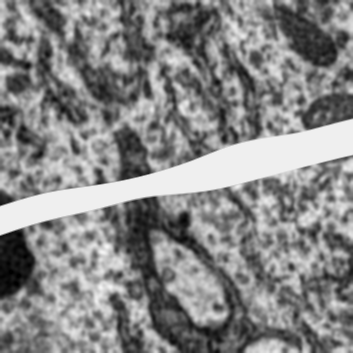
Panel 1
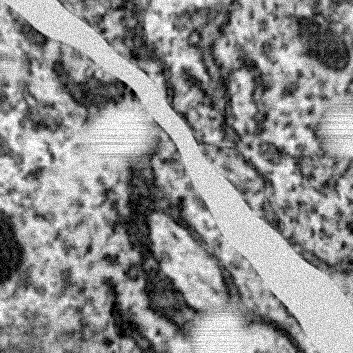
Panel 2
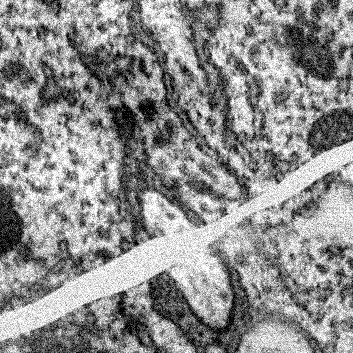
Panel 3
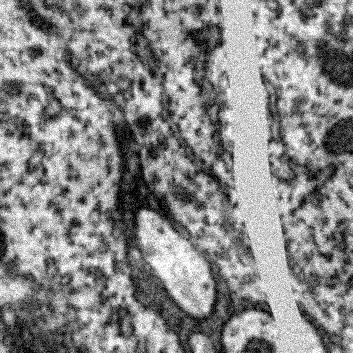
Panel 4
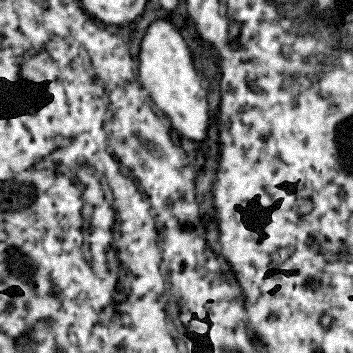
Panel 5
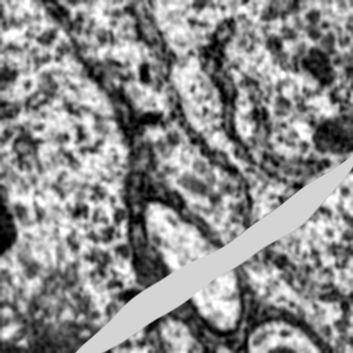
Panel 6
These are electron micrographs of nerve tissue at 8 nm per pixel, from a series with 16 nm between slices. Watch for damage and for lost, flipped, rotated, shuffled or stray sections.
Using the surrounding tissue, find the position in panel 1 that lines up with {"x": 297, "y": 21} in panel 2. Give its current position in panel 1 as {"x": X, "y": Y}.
{"x": 283, "y": 16}

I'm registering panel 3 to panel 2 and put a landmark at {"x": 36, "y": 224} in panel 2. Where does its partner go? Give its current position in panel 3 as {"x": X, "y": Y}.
{"x": 34, "y": 196}

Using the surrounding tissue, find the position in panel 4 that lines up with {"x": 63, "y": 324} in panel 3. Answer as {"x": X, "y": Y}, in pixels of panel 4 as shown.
{"x": 45, "y": 317}

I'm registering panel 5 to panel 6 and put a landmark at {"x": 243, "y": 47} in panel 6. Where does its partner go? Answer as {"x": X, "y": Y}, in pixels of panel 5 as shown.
{"x": 87, "y": 295}

